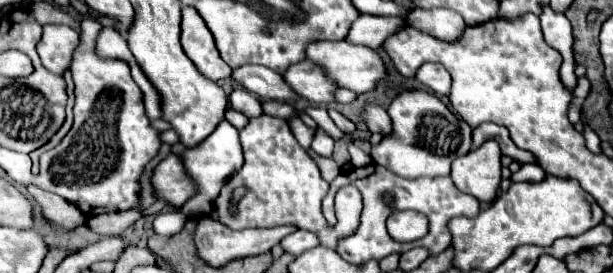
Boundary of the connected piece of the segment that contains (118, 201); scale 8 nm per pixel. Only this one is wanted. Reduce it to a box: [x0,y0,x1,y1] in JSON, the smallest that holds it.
[33,16,161,216]

